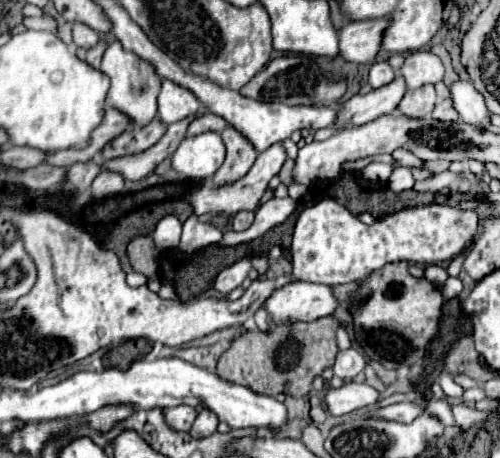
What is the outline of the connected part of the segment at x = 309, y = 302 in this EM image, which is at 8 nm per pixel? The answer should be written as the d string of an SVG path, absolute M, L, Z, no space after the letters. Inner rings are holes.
M291 282L279 290L275 290L263 304L267 308L267 312L271 314L271 322L273 324L281 324L281 322L309 322L309 320L317 320L321 316L331 316L337 310L337 298L333 296L331 286L325 284L311 284L311 282Z

